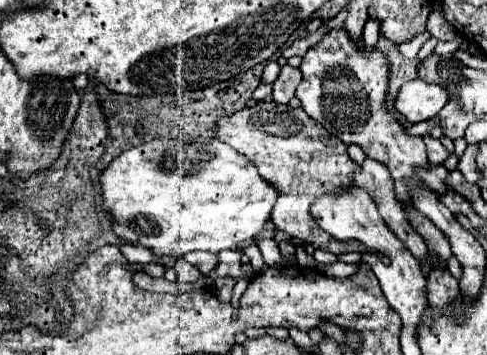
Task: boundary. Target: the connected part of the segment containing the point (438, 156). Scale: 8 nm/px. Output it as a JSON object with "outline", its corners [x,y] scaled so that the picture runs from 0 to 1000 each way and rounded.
{"outline":[[[869,383],[869,394],[873,394],[873,406],[877,406],[877,439],[881,439],[881,456],[885,462],[910,462],[914,451],[918,451],[918,439],[922,439],[922,428],[918,428],[918,417],[901,400],[901,394],[893,394],[893,389],[885,389],[885,383]]]}

